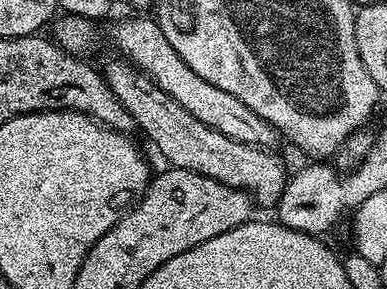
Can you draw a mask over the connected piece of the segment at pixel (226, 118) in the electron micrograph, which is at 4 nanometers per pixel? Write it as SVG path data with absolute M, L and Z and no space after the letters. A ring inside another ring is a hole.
M153 18L124 20L114 31L114 43L118 46L119 56L124 57L131 67L137 67L147 75L157 87L164 89L164 93L180 101L180 105L184 105L184 109L188 109L196 121L204 121L206 127L224 133L224 137L232 137L232 141L253 147L277 148L280 136L276 128L268 125L264 117L252 113L252 109L248 109L244 101L232 97L232 93L224 93L224 89L204 81L204 77L196 77L196 73L184 65L184 57L180 57L180 53L168 45L168 37L164 37L160 25Z

